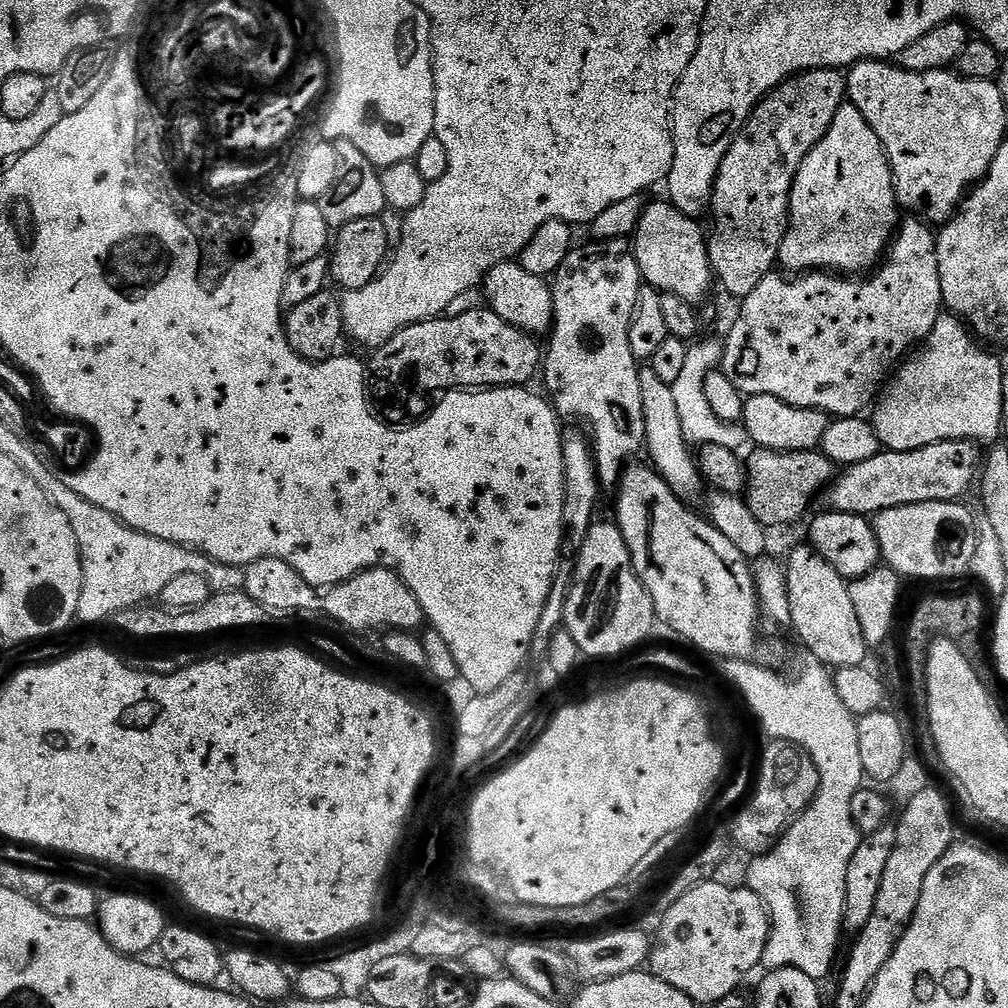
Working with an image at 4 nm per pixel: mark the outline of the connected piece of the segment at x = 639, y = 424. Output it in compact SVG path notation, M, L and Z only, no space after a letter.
M627 239L623 240L601 240L599 242L587 242L581 246L573 247L572 251L566 254L566 258L562 262L562 266L558 266L556 275L551 281L552 297L554 298L554 322L550 329L550 337L548 348L546 344L546 355L542 360L542 377L544 376L544 384L548 387L547 395L550 397L551 403L554 405L557 413L565 421L581 420L585 424L587 435L590 437L590 443L596 458L596 472L600 476L600 483L605 489L612 490L620 483L620 477L626 465L633 458L641 455L642 449L645 447L644 435L646 434L646 422L642 414L642 390L640 389L640 368L638 361L634 358L634 354L630 350L630 322L632 315L636 313L636 303L640 297L640 289L642 287L642 277L640 267L636 261L636 253L633 245Z

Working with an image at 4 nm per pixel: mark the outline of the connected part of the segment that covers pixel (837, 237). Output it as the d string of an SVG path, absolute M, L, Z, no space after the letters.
M845 102L834 114L830 130L806 154L802 166L792 183L788 199L788 228L780 243L781 269L792 274L827 270L833 274L868 274L885 259L892 237L898 227L896 187L892 181L892 167L884 153L878 134L862 118L851 102Z

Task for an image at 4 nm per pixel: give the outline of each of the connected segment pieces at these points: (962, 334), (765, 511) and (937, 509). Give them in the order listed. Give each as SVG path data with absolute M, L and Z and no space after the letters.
M941 314L938 322L934 326L934 330L930 330L927 340L924 341L919 351L911 358L905 359L899 365L894 379L887 385L886 394L881 395L875 401L874 409L876 408L876 413L871 413L870 419L874 430L878 434L881 445L889 452L901 452L902 450L918 450L922 446L930 446L939 440L971 440L973 442L985 442L984 440L992 440L991 442L999 441L1001 439L1000 427L1004 424L1004 368L1000 365L1000 360L995 355L999 356L995 351L989 350L981 341L977 340L972 335L968 325L959 316Z
M756 448L746 456L746 471L746 506L766 530L784 528L787 524L798 523L804 515L807 517L812 499L820 491L821 495L834 479L832 460L819 450L779 452L769 448Z
M947 500L946 502L918 502L914 506L894 506L890 510L882 510L877 512L875 516L871 517L872 529L874 534L878 538L878 546L880 547L880 554L883 563L887 567L892 568L901 578L907 578L908 576L912 580L952 580L955 576L960 576L964 571L969 571L972 568L972 559L976 553L976 542L978 539L978 523L972 517L972 512L968 508L963 508L963 503L953 502Z

